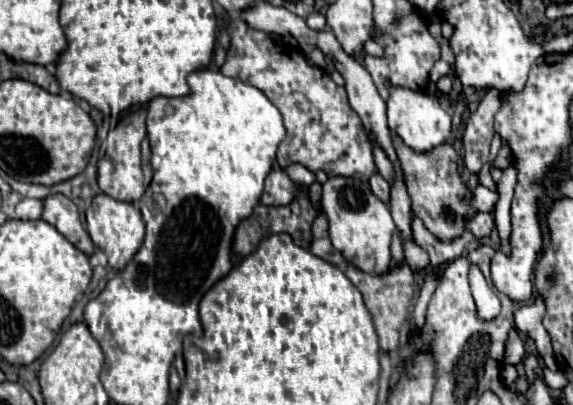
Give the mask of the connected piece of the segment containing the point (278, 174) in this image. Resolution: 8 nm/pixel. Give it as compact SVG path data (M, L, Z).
M275 168L265 178L265 190L263 190L263 196L261 196L261 204L265 204L265 206L285 206L293 200L295 188L297 186L285 174L285 170Z

